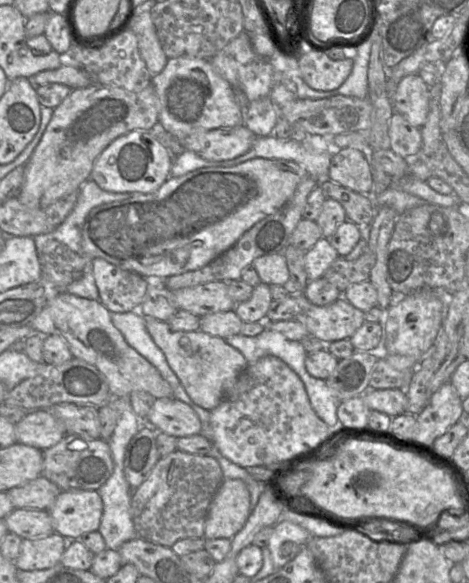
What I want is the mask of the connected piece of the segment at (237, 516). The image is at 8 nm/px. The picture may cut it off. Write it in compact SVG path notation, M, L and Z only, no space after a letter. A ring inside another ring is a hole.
M224 479L211 501L205 521L205 539L232 539L250 515L250 492L240 479Z

